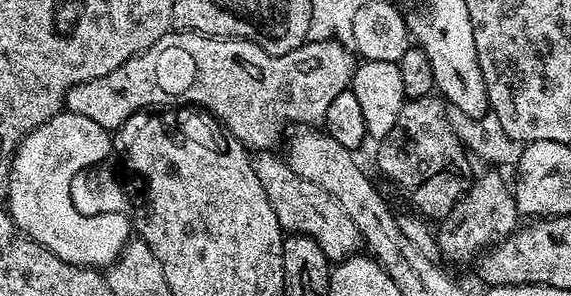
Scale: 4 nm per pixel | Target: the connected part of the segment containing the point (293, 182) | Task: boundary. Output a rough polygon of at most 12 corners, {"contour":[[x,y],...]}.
{"contour":[[281,156],[252,164],[280,227],[316,239],[331,263],[362,241],[328,191]]}

